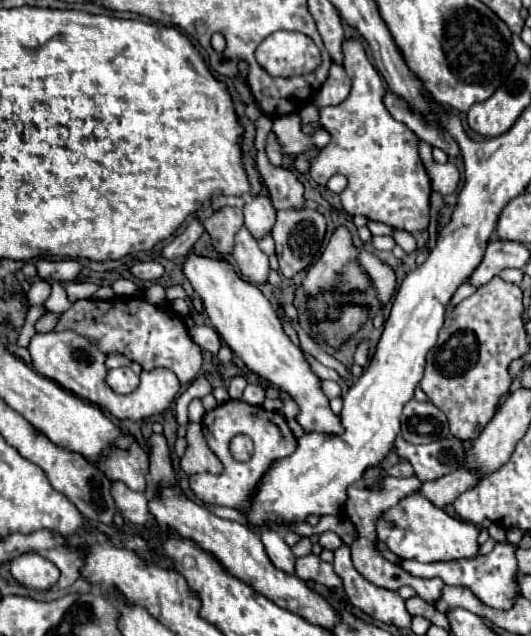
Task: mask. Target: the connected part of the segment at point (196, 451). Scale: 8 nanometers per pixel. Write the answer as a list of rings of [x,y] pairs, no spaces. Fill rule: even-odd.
[[[196,422],[190,424],[188,434],[186,434],[186,440],[188,440],[188,450],[182,456],[180,466],[182,466],[182,470],[188,476],[198,474],[198,472],[210,472],[210,474],[222,472],[222,462],[208,448],[208,444],[204,440],[204,434],[200,432],[200,428],[198,428]]]

